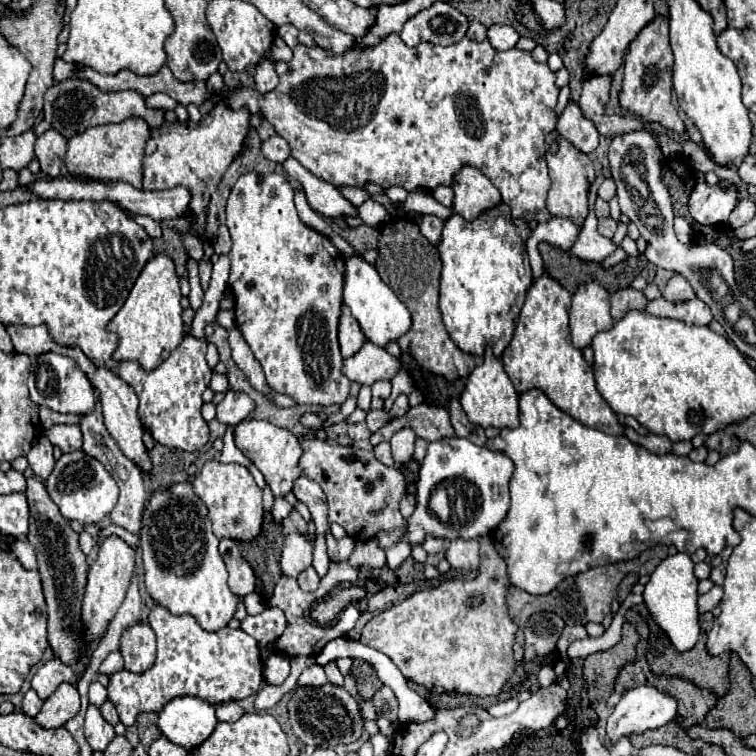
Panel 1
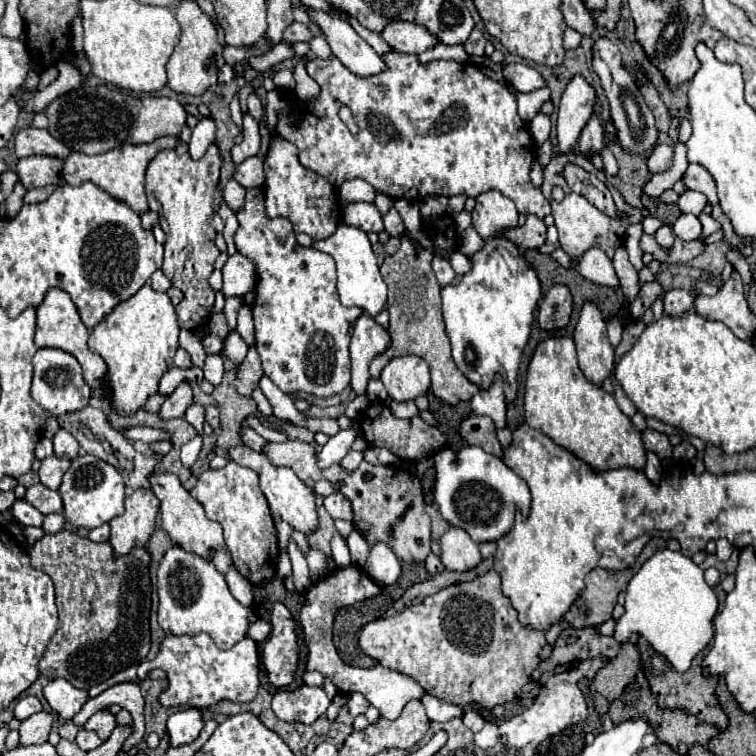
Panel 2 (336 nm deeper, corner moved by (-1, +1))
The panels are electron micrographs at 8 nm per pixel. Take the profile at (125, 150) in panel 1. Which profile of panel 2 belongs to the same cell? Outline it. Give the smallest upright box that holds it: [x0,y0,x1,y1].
[61,136,179,214]

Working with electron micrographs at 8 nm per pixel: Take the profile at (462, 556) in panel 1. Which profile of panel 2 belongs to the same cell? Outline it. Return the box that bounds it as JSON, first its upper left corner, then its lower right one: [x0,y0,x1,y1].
[441,526,481,570]

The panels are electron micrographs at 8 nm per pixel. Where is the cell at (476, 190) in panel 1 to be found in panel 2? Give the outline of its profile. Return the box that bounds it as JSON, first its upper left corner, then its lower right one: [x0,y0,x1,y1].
[473,190,519,240]

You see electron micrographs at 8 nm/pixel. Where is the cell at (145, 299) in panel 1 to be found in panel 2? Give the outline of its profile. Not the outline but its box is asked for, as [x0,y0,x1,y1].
[89,284,179,416]

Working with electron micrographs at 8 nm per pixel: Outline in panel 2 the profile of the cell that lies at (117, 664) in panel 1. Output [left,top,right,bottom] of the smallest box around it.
[71,682,145,752]

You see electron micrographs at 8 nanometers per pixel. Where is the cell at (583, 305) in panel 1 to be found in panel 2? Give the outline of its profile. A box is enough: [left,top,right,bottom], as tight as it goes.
[573,302,613,386]

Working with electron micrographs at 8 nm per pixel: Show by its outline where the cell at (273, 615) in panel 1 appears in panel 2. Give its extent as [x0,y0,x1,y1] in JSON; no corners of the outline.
[249,620,271,644]

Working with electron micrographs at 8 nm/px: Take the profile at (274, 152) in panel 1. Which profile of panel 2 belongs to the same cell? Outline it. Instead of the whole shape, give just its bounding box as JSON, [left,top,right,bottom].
[231,114,261,164]

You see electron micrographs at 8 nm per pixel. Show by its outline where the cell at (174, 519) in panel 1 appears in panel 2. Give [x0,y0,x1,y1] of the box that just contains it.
[157,546,251,650]

